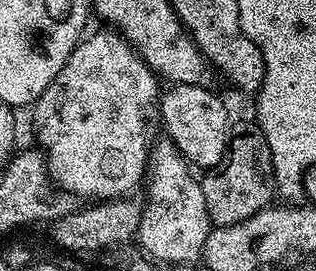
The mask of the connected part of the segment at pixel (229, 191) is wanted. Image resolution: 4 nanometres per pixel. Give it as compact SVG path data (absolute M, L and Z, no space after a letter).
M235 123L231 127L224 158L220 158L220 162L216 162L214 168L205 169L200 183L211 225L220 228L243 224L245 220L275 203L276 185L272 154L257 123Z

